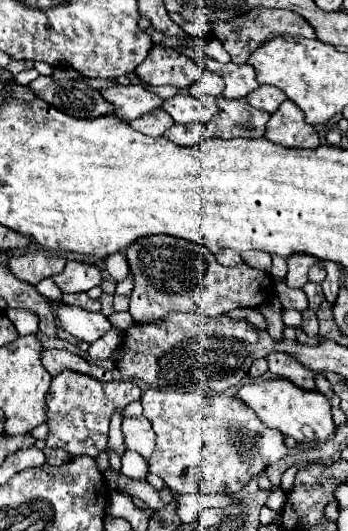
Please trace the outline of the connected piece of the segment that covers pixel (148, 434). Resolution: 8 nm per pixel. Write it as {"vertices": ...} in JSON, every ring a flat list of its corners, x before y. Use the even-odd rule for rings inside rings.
{"vertices":[[143,415,125,417,121,423,121,431,123,431,125,447,131,451,137,451,145,459,149,459,149,455,153,453,153,447,155,447,155,433,151,429,149,419,145,419]]}

